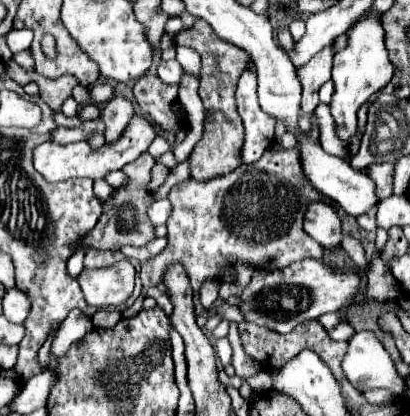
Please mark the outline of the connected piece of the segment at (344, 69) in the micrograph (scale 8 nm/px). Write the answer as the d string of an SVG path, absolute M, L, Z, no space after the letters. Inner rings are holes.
M366 18L358 22L350 32L348 32L348 46L334 54L334 66L332 66L332 82L336 86L332 102L330 102L330 114L334 118L336 134L344 144L346 150L346 160L352 158L350 154L350 144L354 136L358 134L358 120L356 120L356 110L376 92L380 92L388 80L392 78L394 70L390 66L386 46L384 46L384 28L382 22L376 18Z

